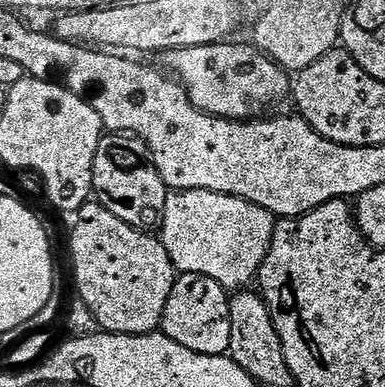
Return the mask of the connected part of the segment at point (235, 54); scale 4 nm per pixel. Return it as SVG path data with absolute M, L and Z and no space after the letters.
M234 42L181 48L165 53L165 67L182 85L195 108L210 116L222 116L225 120L249 120L265 113L262 111L269 104L285 96L287 99L292 80L286 69L280 67L272 57L263 54L253 43L230 43Z

